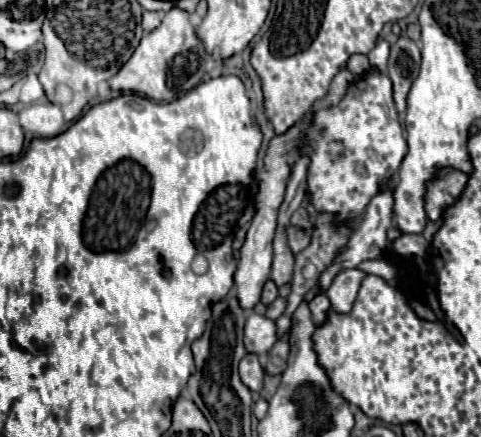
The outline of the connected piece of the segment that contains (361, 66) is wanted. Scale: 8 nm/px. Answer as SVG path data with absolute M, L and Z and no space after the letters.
M353 54L353 56L349 58L349 62L347 62L347 68L351 70L353 76L363 76L363 74L367 74L367 72L371 70L369 60L367 60L367 56L363 56L363 54Z

